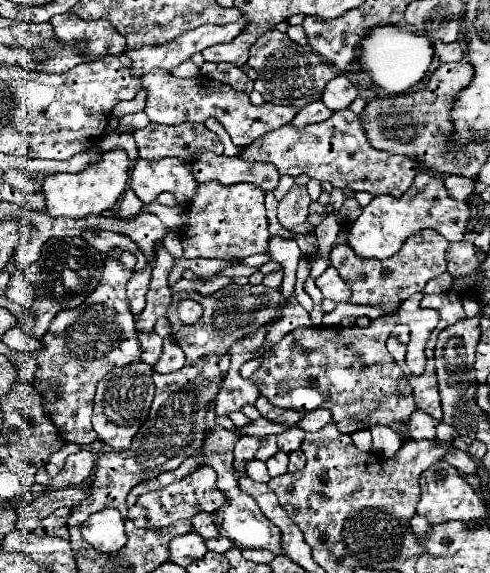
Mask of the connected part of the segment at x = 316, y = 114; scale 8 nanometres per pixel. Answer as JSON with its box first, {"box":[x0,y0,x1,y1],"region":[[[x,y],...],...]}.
{"box":[291,100,333,128],"region":[[[317,100],[317,102],[311,102],[309,106],[301,108],[299,114],[297,114],[297,118],[293,118],[291,124],[297,126],[297,128],[303,128],[303,126],[307,126],[307,124],[323,122],[323,120],[327,120],[331,114],[333,114],[333,110],[329,110],[321,100]]]}

